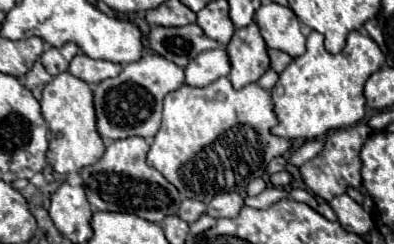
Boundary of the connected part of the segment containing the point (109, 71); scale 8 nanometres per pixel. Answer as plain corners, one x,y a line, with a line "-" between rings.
77,53
71,59
71,63
69,63
69,73
73,73
75,77
79,77
81,81
85,81
87,85
97,85
103,79
117,77
119,69
121,69
119,63
91,59
91,57
83,55
83,53

